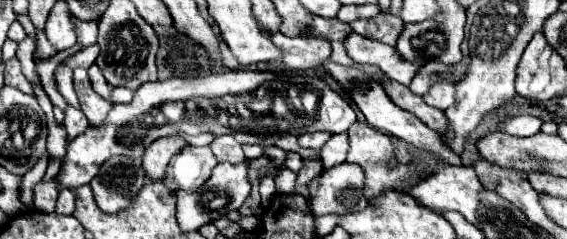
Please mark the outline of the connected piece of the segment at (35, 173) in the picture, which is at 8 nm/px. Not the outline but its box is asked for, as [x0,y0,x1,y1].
[22,151,50,205]

